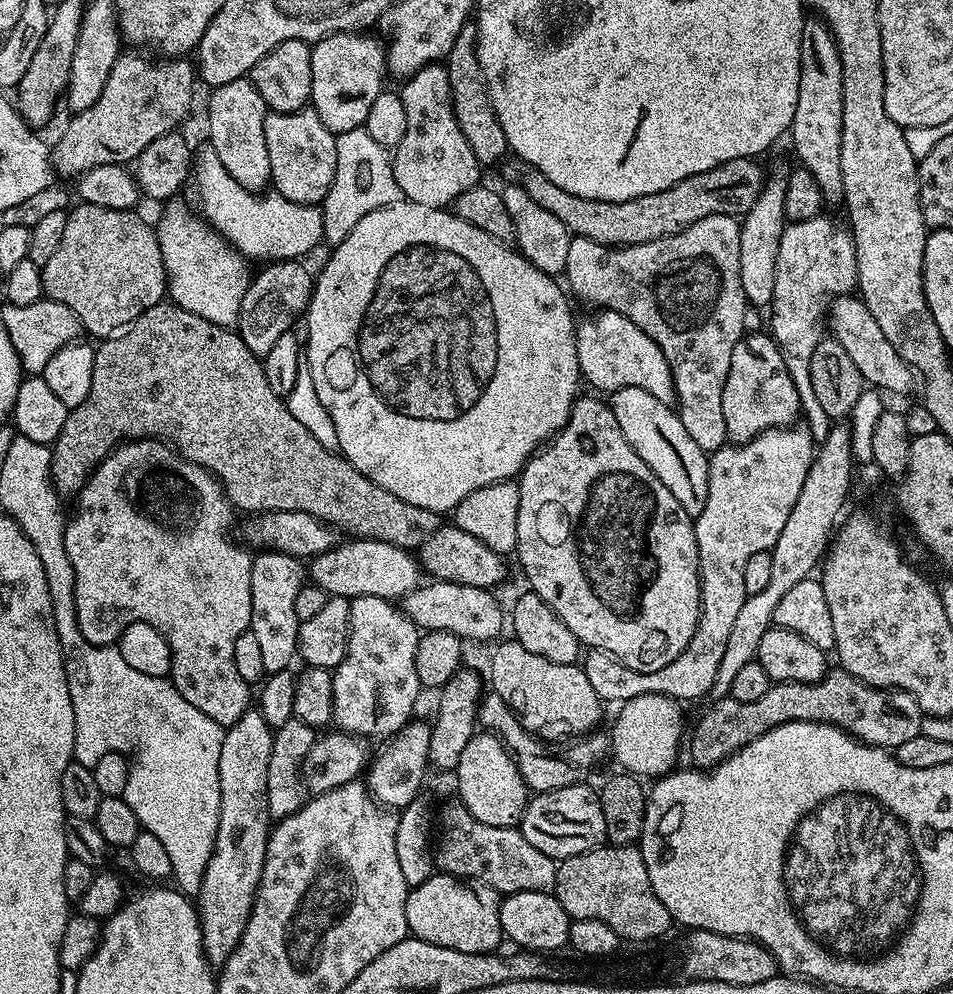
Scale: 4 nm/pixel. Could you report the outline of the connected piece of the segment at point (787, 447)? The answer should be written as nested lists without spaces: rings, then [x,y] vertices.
[[[804,426],[771,428],[744,444],[729,442],[709,455],[706,506],[694,517],[700,563],[700,621],[694,638],[670,666],[653,672],[635,672],[613,660],[608,652],[589,651],[582,667],[601,701],[623,702],[642,694],[662,694],[687,702],[711,693],[730,629],[748,596],[746,586],[742,586],[746,562],[754,554],[771,552],[778,542],[778,534],[798,502],[802,482],[810,474],[813,455],[814,441]]]

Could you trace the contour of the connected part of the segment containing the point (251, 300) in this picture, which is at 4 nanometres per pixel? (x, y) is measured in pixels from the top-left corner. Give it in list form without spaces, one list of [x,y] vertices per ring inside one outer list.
[[[277,260],[263,265],[260,273],[253,275],[248,282],[246,298],[242,298],[242,310],[238,331],[242,342],[250,346],[254,355],[263,357],[270,354],[274,342],[282,334],[295,329],[296,319],[303,317],[312,297],[313,273],[303,268],[300,260]]]

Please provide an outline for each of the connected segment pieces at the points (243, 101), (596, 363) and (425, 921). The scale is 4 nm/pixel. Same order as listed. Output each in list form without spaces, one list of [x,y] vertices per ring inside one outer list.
[[[241,78],[234,82],[226,82],[222,86],[211,89],[208,96],[208,136],[207,143],[214,146],[214,154],[218,154],[222,166],[230,170],[230,178],[246,190],[263,193],[269,187],[270,154],[266,150],[266,130],[264,119],[270,109],[264,105],[262,94],[252,85],[251,79]]]
[[[600,310],[589,320],[580,320],[576,326],[576,349],[580,375],[597,388],[597,393],[611,394],[623,388],[646,390],[658,402],[672,406],[678,397],[670,370],[668,354],[660,349],[655,335],[643,332],[630,318],[617,312]]]
[[[434,874],[422,886],[411,889],[406,902],[406,922],[408,931],[419,940],[430,942],[434,946],[446,946],[450,950],[462,950],[466,954],[492,954],[502,941],[504,931],[500,921],[501,897],[490,886],[477,884],[459,876]]]

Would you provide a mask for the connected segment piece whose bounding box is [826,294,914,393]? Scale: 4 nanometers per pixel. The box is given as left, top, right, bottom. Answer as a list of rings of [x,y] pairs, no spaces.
[[[859,295],[838,296],[831,301],[826,324],[830,329],[831,339],[841,344],[846,354],[850,354],[854,366],[858,366],[862,378],[873,389],[883,390],[885,393],[911,390],[912,379],[914,380],[912,367],[898,354],[898,350],[894,350],[894,346],[890,346],[890,341],[886,339],[886,334],[882,334],[878,322],[874,322],[874,314],[866,310]]]

